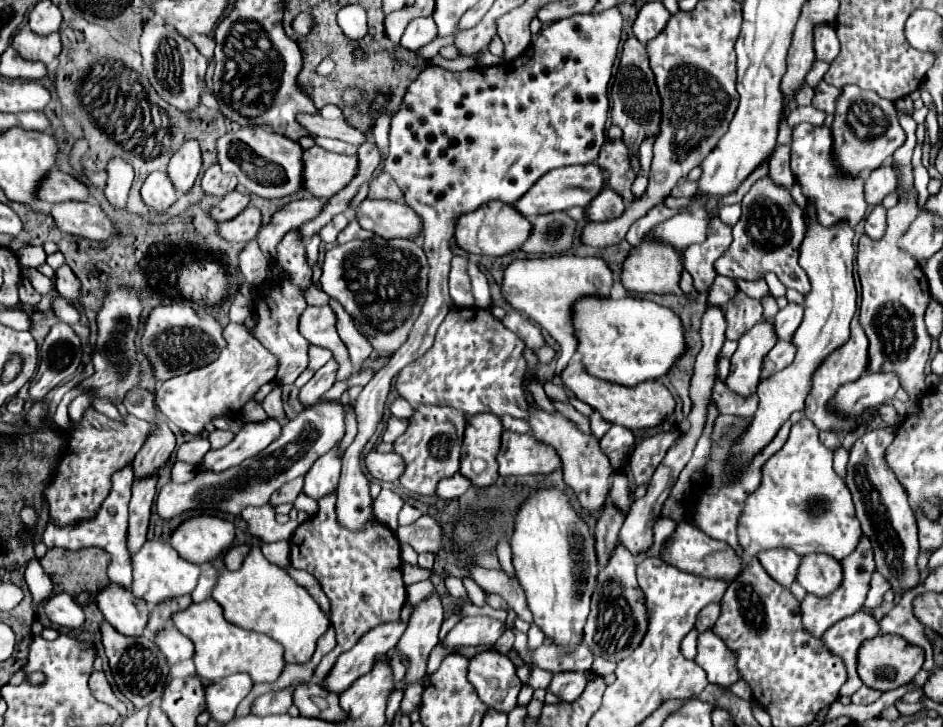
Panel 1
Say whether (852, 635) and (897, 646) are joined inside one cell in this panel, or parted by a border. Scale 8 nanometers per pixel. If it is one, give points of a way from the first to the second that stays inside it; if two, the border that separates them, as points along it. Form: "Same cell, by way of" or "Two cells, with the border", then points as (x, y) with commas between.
Two cells, with the border (864, 684), (859, 677), (857, 669), (858, 652), (865, 641), (874, 639), (880, 634)

